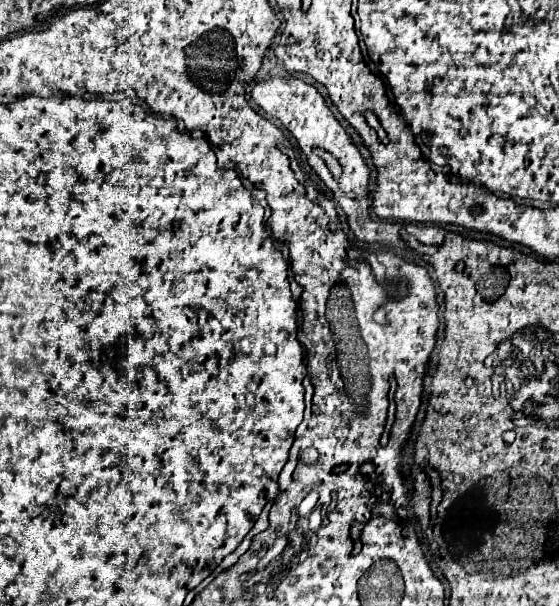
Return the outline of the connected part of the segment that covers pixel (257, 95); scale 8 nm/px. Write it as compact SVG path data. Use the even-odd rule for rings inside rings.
M275 76L275 78L267 78L259 84L255 84L253 90L251 90L251 98L269 116L281 120L281 124L297 138L299 148L307 156L309 166L317 172L321 182L333 192L333 200L345 212L347 224L349 224L349 228L351 228L351 232L355 234L357 240L379 242L379 244L399 244L399 242L403 242L403 238L399 236L401 226L393 226L389 222L373 222L373 218L369 214L369 176L371 176L371 170L369 170L365 158L361 156L357 144L351 140L347 130L341 126L341 122L329 110L327 102L323 100L323 96L317 92L315 86L311 86L311 84L307 84L299 78L277 78ZM315 148L325 148L339 160L339 164L343 166L341 180L335 180L331 176L323 158L319 158L315 154Z

